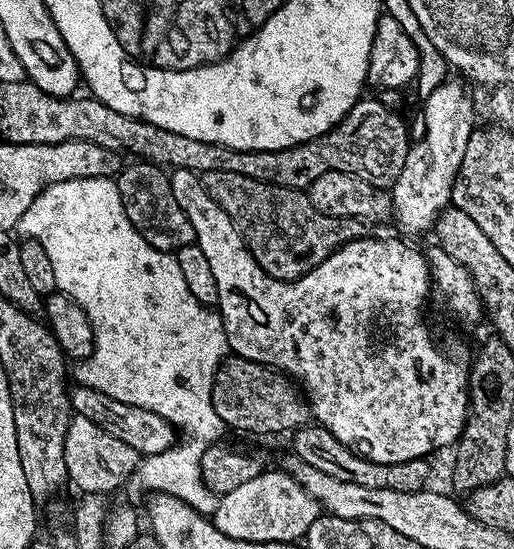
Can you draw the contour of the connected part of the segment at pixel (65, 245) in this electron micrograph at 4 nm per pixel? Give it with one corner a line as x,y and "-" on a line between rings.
111,177
72,178
64,182
49,184
34,199
32,206
28,206
28,210
24,210
24,214
18,219
17,231
19,233
23,232
21,235
25,239
35,240
44,246
44,251
51,258
52,267
55,270
56,282
58,283
57,291
62,292
66,296
71,296
84,310
84,314
88,314
90,325
94,327
94,349
88,359
81,361
77,365
77,383
83,388
100,390
100,394
108,394
108,398
116,398
116,402
124,402
128,406
140,406
144,410
152,410
152,414
160,414
160,418
164,418
168,423
173,424
180,433
180,439
173,448
160,454
143,456
139,459
138,468
130,475
128,481
128,489
130,488
131,494
134,496
144,495
143,497
145,497
147,494
163,492
172,498
180,498
180,502
185,507
195,508
197,512
203,514
213,514
218,505
219,497
215,496
212,490
208,490
208,486
204,486
202,475
200,474
200,458
204,458
204,450
208,450
211,444
219,443
219,440
223,437
221,434
222,432
224,433
224,425
220,414
216,414
216,406
212,406
212,382
214,381
214,375
228,355
226,327
222,324
221,315
213,307
201,304
192,294
192,290
188,290
188,286
184,282
184,274
180,270
180,262
177,255
172,252
156,250
156,246
152,246
139,234
136,226
132,226
132,222
124,210
124,202
122,201
118,185

